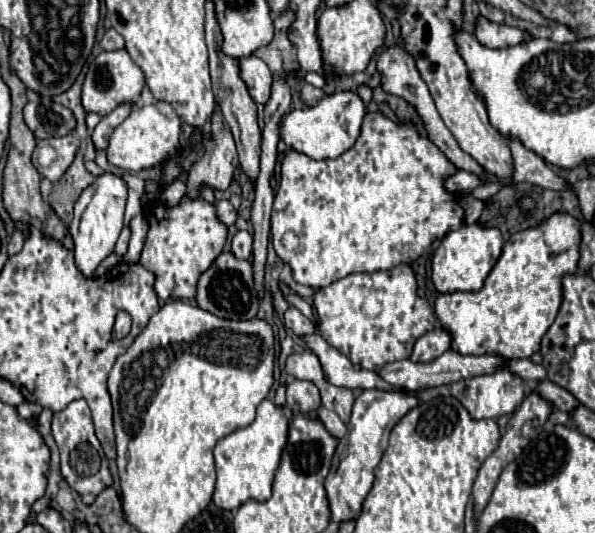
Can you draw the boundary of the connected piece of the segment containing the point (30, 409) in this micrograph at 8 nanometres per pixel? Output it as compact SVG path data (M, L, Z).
M23 402L23 404L19 404L17 406L17 412L23 416L23 418L27 418L27 420L31 420L31 418L37 418L39 414L41 414L41 406L39 404L33 404L33 402Z

